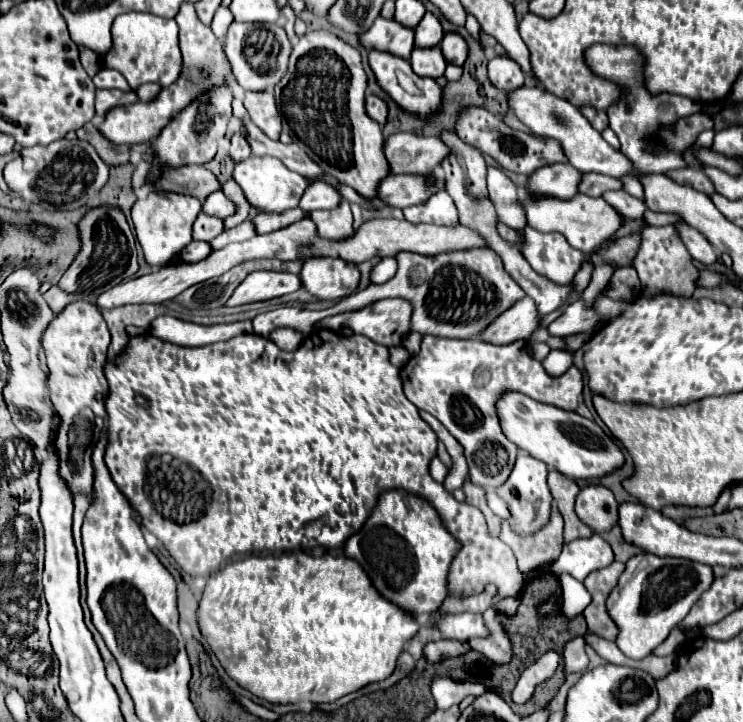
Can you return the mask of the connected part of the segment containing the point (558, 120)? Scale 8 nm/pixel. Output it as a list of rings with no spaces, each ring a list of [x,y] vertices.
[[[522,86],[520,90],[514,90],[510,94],[510,106],[514,108],[516,116],[538,136],[548,136],[548,138],[556,138],[562,148],[564,154],[568,156],[570,164],[580,170],[580,172],[598,172],[598,174],[608,174],[614,178],[624,176],[624,172],[630,172],[630,162],[628,158],[624,158],[618,150],[614,150],[602,136],[600,132],[596,132],[590,122],[580,114],[580,110],[576,110],[576,106],[572,106],[568,100],[558,98],[556,94],[542,90],[538,86]]]

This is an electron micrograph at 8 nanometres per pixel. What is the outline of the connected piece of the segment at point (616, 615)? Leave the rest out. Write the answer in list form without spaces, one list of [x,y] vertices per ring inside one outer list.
[[[650,552],[632,556],[626,562],[626,570],[622,572],[616,588],[606,600],[606,610],[620,630],[616,636],[616,646],[632,660],[642,660],[652,654],[654,648],[668,638],[672,628],[688,616],[692,602],[708,590],[712,578],[714,574],[710,566],[686,558],[668,558]]]

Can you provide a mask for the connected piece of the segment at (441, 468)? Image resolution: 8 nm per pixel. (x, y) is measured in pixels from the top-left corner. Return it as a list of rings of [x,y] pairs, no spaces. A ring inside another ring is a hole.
[[[434,456],[434,458],[430,460],[430,474],[432,474],[432,478],[434,478],[436,482],[444,482],[446,472],[448,472],[448,468],[440,462],[438,456]]]

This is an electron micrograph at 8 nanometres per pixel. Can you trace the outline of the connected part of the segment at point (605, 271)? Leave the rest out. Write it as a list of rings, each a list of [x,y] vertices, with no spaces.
[[[609,264],[595,266],[590,284],[582,293],[582,299],[587,308],[592,306],[600,290],[606,287],[615,269],[616,267],[610,266]]]

